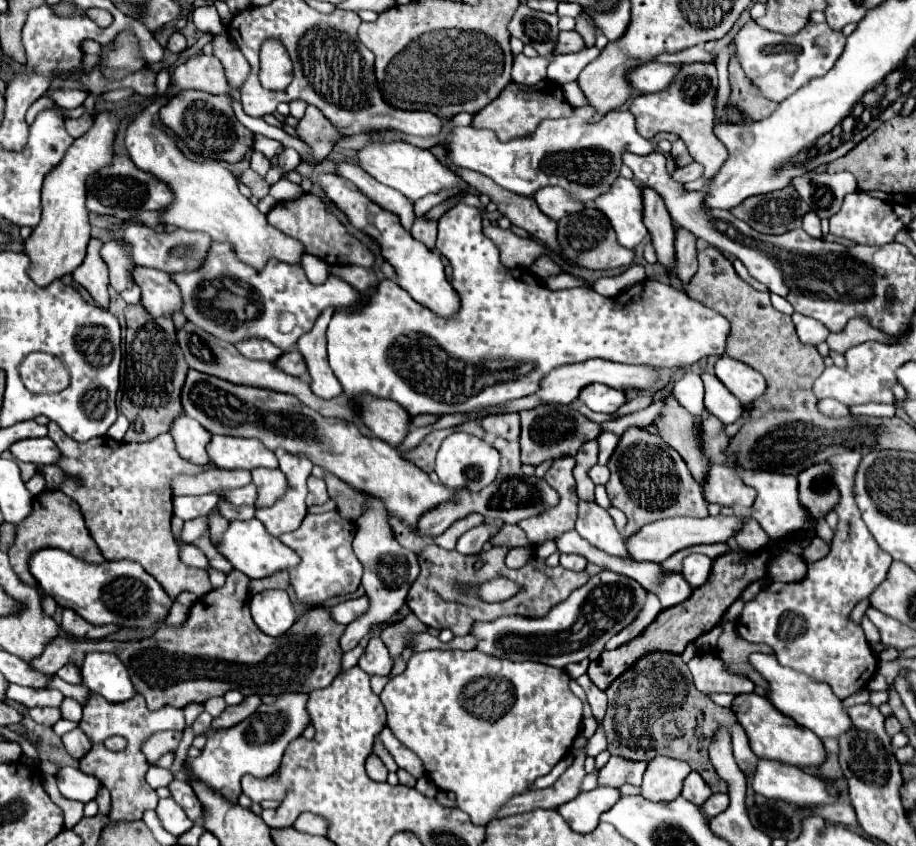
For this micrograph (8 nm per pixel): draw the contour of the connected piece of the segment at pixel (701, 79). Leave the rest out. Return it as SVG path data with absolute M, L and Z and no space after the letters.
M681 64L681 70L675 74L667 88L655 94L635 96L631 100L629 110L635 116L637 132L647 140L651 140L657 132L677 134L687 144L689 152L695 156L695 162L699 162L705 168L703 176L709 180L713 178L713 172L721 168L721 162L725 162L725 146L721 146L721 140L713 134L715 98L717 98L715 64Z

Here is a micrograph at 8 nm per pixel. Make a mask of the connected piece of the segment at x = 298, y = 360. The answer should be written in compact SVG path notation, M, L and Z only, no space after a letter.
M291 350L291 352L285 352L277 362L275 366L279 370L283 370L285 374L291 374L291 376L305 376L307 374L307 364L305 364L305 358L299 350Z

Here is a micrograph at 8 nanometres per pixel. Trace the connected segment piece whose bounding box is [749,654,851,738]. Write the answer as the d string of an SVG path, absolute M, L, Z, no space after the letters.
M751 654L749 662L769 684L767 698L781 714L793 718L799 726L809 728L819 738L839 738L839 734L849 730L849 716L845 714L841 700L837 700L837 696L833 694L833 690L829 690L829 686L825 686L825 682L817 682L807 674L781 666L775 654Z

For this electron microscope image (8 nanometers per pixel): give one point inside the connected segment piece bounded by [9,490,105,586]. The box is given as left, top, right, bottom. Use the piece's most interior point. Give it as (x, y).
(56, 521)

